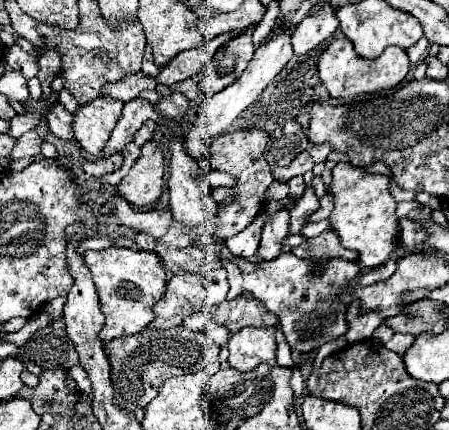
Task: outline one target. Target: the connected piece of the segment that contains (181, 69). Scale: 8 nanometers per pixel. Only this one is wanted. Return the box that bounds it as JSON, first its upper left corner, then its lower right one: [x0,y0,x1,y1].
[158,33,238,85]

